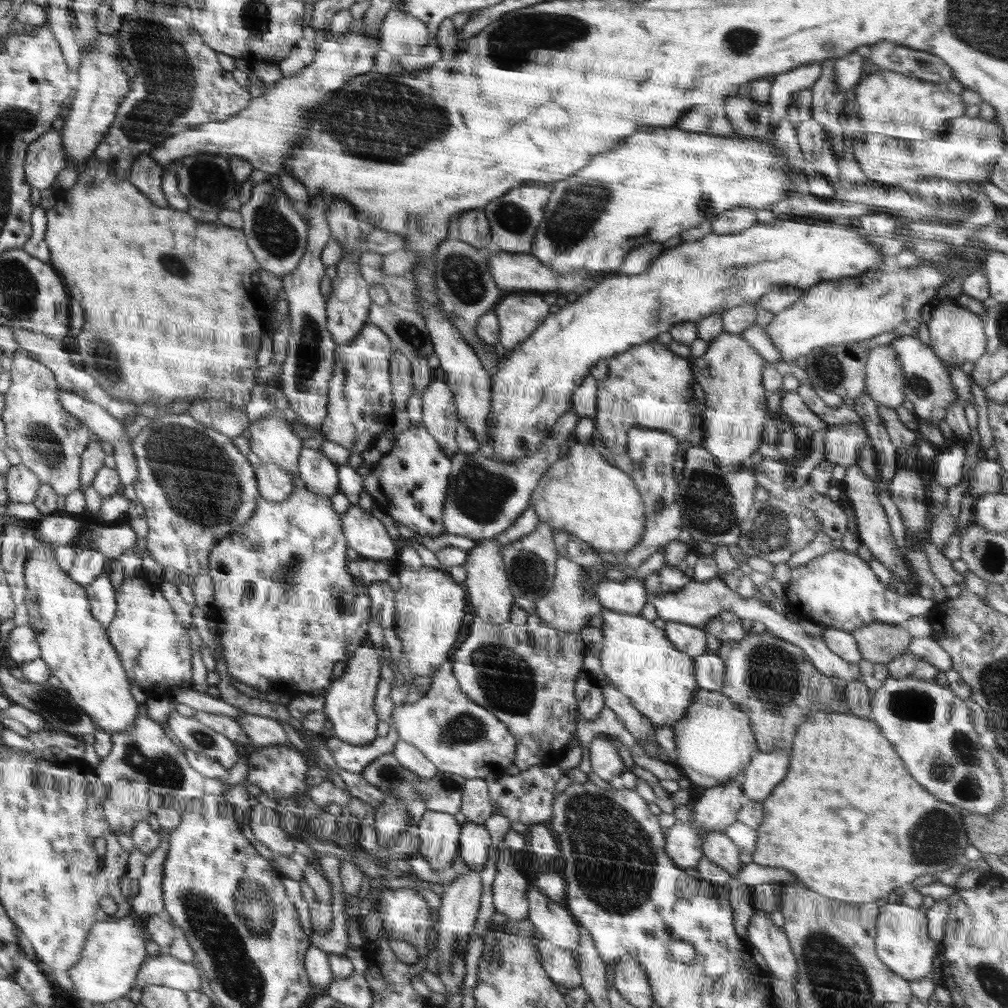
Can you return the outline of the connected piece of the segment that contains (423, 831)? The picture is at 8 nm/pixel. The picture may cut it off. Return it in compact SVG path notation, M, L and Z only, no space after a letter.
M426 811L416 829L420 844L418 854L430 863L432 870L448 868L459 854L461 824L454 815Z

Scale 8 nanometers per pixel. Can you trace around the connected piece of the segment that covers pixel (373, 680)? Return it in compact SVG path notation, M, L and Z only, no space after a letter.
M365 638L363 642L364 646L360 646L360 650L356 650L356 654L352 654L352 658L347 661L344 675L327 690L322 709L327 721L332 723L331 734L335 734L332 736L356 746L367 745L376 738L375 695L381 678L379 655L369 638Z

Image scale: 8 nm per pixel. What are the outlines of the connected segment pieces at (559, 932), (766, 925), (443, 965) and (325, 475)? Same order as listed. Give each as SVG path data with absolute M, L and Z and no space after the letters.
M533 885L527 890L527 899L528 919L538 934L556 946L576 950L579 945L578 923L569 910L558 905Z
M754 909L747 926L747 938L749 946L756 947L764 957L768 974L795 983L797 962L791 944L783 929L774 925L770 914Z
M470 870L459 874L450 885L444 887L444 894L441 896L441 907L436 912L437 931L440 934L437 976L446 986L446 990L452 994L452 998L458 994L458 986L460 988L463 986L466 972L466 955L462 955L462 950L466 946L468 934L476 924L481 894L482 879L480 879L480 871Z
M303 447L297 467L303 488L325 497L332 497L338 492L336 466L323 452Z

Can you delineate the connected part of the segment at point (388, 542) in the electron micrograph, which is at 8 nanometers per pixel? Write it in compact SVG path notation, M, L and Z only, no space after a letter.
M349 504L343 518L344 534L347 537L348 546L352 550L356 550L361 558L372 560L387 560L396 552L394 540L388 536L384 524L380 520L376 520L368 511L365 511L360 505Z

